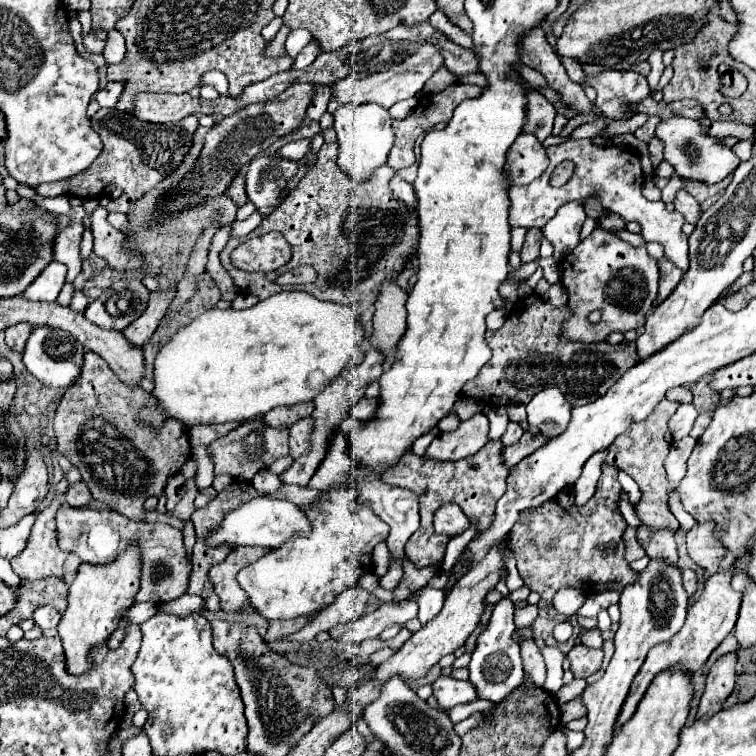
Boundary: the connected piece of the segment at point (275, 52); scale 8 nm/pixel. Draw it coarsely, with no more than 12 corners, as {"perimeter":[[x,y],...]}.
{"perimeter":[[283,24],[275,40],[267,44],[271,56],[281,56],[285,52],[285,38],[289,30]]}

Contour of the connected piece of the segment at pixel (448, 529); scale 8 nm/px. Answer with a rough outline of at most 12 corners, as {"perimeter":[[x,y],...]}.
{"perimeter":[[457,504],[435,512],[435,532],[459,536],[467,530],[467,516]]}

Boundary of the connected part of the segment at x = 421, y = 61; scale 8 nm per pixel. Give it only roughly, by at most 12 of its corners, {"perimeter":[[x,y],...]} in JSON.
{"perimeter":[[431,44],[367,78],[331,86],[339,104],[391,108],[441,68]]}

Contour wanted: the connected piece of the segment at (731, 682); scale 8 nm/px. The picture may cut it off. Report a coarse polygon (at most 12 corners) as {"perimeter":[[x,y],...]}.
{"perimeter":[[737,654],[721,656],[707,674],[697,720],[723,708],[737,680]]}

